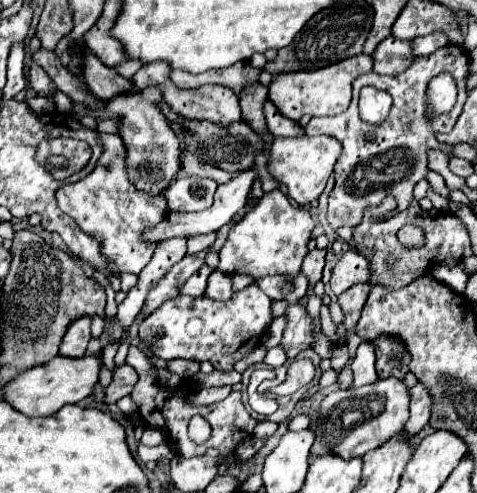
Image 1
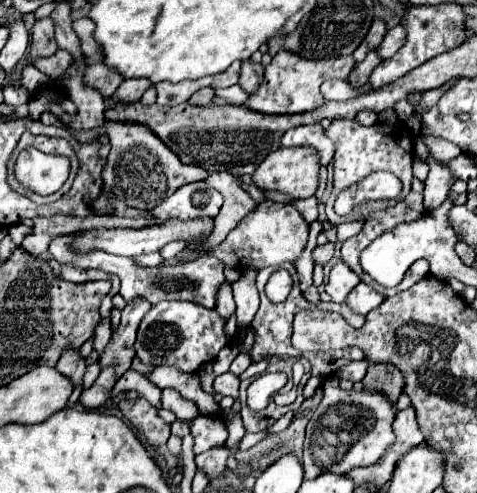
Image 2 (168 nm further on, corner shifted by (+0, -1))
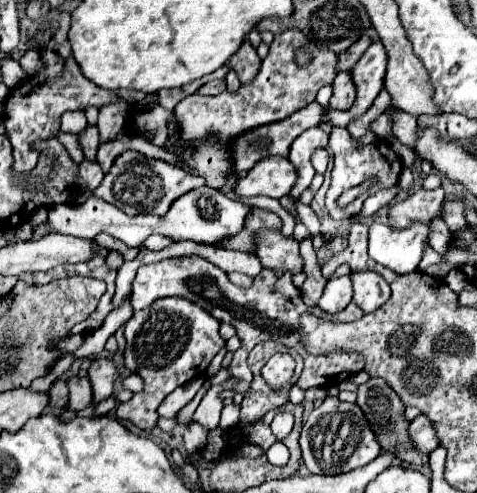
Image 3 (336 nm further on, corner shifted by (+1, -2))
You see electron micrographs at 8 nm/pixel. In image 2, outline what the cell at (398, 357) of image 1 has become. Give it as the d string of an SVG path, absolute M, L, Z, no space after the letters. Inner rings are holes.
M369 364L367 376L363 378L363 388L383 392L391 404L397 404L397 398L403 392L403 376L389 364Z

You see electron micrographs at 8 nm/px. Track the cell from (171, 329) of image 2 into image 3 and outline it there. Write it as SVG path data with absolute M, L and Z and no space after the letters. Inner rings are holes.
M162 297L146 311L138 311L130 317L124 329L126 353L124 365L136 371L144 379L144 389L134 393L130 401L124 401L116 409L118 419L132 421L138 429L150 433L158 425L158 405L176 387L202 375L210 365L212 357L226 343L220 333L214 333L214 317L200 305L190 303L182 297Z

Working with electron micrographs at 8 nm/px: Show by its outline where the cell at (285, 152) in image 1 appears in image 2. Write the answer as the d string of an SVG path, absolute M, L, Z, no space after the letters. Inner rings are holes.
M279 148L271 152L253 172L251 182L261 190L277 190L283 194L291 194L293 198L309 198L317 192L317 176L319 176L319 158L313 148Z

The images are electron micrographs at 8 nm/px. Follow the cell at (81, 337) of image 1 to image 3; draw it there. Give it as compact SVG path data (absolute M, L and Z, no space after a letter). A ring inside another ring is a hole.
M58 379L52 387L50 387L50 405L64 409L68 405L68 385L64 379Z

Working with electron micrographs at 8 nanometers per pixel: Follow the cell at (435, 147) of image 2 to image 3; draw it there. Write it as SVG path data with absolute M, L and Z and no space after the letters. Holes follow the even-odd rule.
M398 111L396 117L394 117L394 135L396 135L396 139L400 143L404 143L406 147L414 149L418 137L420 137L418 123L414 121L414 117L408 115L408 113L404 113L404 111Z

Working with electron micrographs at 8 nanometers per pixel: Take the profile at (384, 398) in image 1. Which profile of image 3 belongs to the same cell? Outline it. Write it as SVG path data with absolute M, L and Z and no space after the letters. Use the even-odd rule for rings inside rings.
M328 395L320 407L316 407L306 419L300 433L302 461L310 473L338 475L368 465L380 453L380 443L372 431L366 415L356 403L344 403L338 397Z

